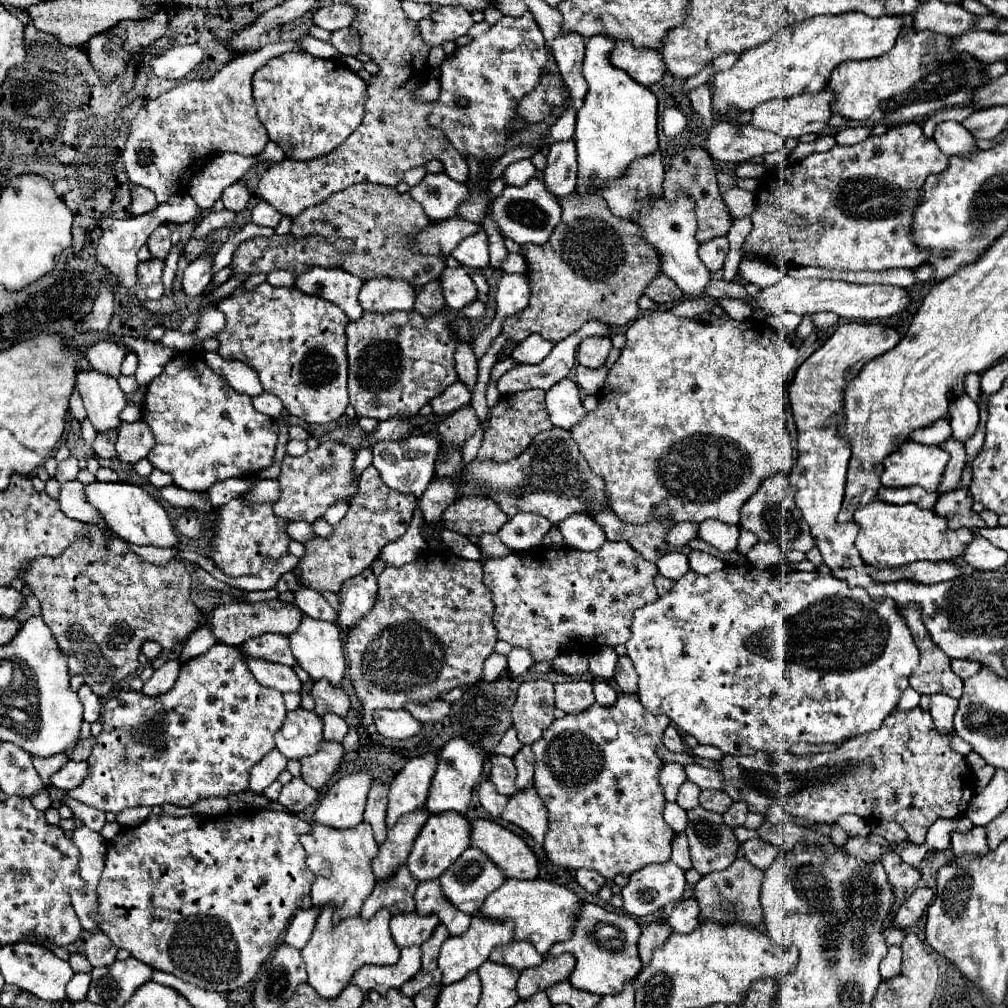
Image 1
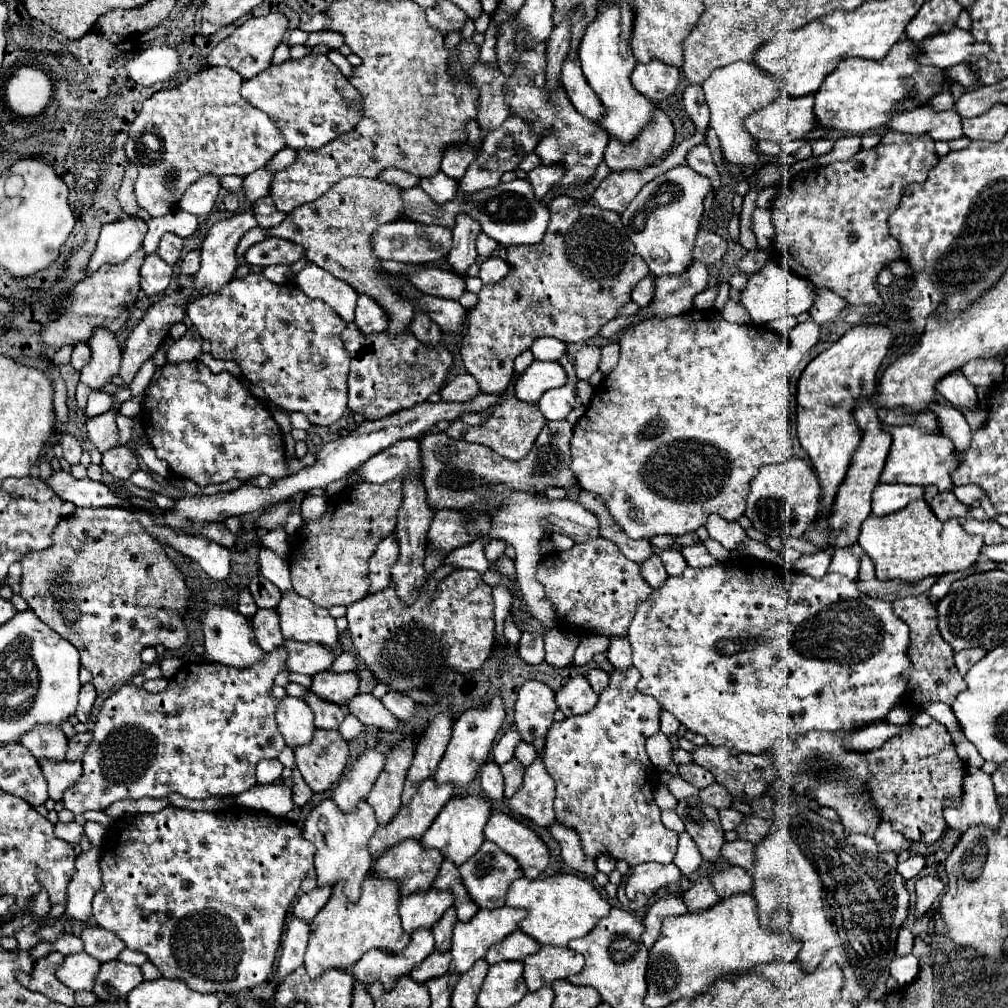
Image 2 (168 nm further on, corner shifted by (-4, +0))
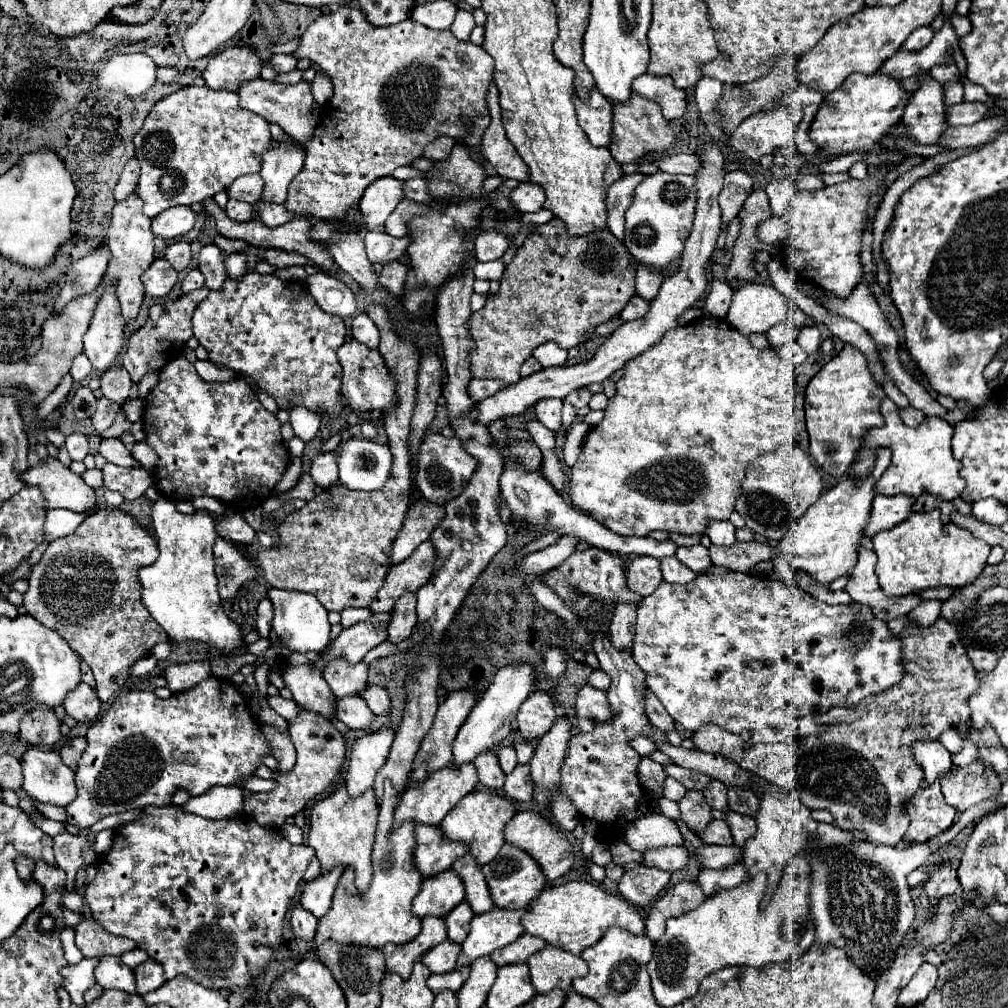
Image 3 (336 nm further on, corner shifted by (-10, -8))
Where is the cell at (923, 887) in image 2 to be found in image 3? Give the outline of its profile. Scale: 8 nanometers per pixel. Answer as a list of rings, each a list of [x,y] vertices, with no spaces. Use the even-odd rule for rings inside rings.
[[[941,865],[937,867],[931,877],[925,883],[925,891],[929,895],[929,899],[941,899],[947,895],[953,895],[957,891],[961,891],[959,879],[957,879],[957,869],[951,865]]]

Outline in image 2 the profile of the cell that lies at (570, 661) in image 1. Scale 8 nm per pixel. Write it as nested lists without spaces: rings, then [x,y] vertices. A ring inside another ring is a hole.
[[[583,635],[583,637],[579,639],[579,647],[577,647],[577,651],[575,651],[575,661],[573,661],[573,665],[577,665],[577,667],[587,665],[587,663],[593,659],[593,655],[597,655],[597,653],[607,653],[607,649],[609,649],[609,639],[597,637],[597,635],[593,635],[593,637]]]

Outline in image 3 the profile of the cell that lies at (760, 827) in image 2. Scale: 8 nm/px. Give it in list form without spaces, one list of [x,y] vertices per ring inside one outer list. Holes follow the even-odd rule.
[[[727,811],[725,813],[725,823],[729,825],[733,841],[735,841],[737,847],[743,847],[747,837],[751,837],[751,833],[755,833],[755,819],[749,817],[749,815]]]

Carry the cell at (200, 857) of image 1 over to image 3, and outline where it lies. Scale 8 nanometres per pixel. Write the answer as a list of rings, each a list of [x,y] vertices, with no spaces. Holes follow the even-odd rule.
[[[151,805],[151,807],[143,809],[143,813],[137,821],[125,823],[119,829],[115,829],[113,847],[103,857],[103,861],[99,863],[97,875],[85,891],[85,901],[91,907],[93,919],[97,923],[101,923],[103,929],[107,929],[113,935],[137,941],[139,949],[143,949],[149,957],[153,957],[155,961],[159,961],[163,965],[167,979],[173,979],[179,973],[183,973],[183,975],[191,977],[193,981],[197,981],[205,987],[239,991],[241,987],[245,987],[245,983],[249,983],[259,973],[257,967],[265,967],[271,961],[273,951],[279,947],[285,913],[287,913],[287,909],[289,909],[289,905],[291,905],[291,901],[297,893],[299,881],[305,875],[307,863],[313,857],[315,857],[315,851],[309,845],[291,845],[281,835],[279,829],[263,827],[263,825],[251,821],[251,817],[247,817],[247,815],[241,815],[241,817],[235,817],[235,819],[205,819],[205,817],[183,811],[183,807],[179,807],[179,805],[165,805],[165,807]]]

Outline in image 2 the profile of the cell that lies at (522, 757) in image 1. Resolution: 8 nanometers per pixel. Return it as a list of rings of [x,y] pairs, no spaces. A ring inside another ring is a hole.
[[[521,741],[515,749],[515,757],[521,761],[523,767],[529,767],[537,759],[537,749],[535,749],[535,745]]]

